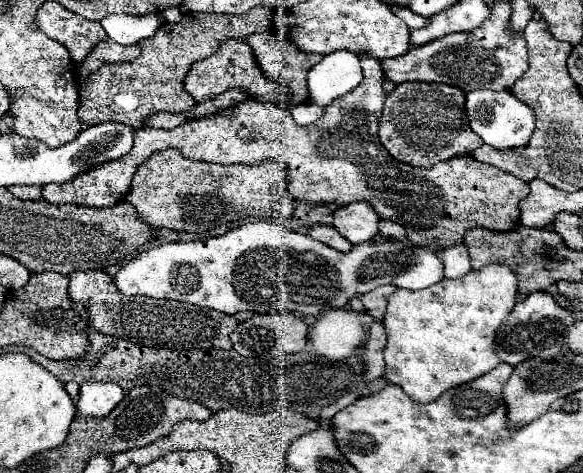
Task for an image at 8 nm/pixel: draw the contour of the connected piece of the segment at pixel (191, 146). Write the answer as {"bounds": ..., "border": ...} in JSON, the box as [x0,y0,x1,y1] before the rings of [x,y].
{"bounds":[43,56,529,248],"border":[[[359,56],[359,58],[363,64],[361,84],[353,92],[333,100],[333,104],[327,106],[325,116],[309,126],[299,126],[291,116],[289,106],[279,106],[273,102],[259,102],[259,100],[245,100],[213,116],[187,120],[173,130],[139,128],[133,134],[135,144],[129,154],[125,154],[123,158],[111,160],[105,166],[93,168],[93,172],[85,172],[77,176],[77,180],[71,180],[69,184],[61,184],[61,186],[47,184],[43,188],[43,198],[49,200],[51,204],[71,202],[71,204],[83,204],[83,206],[111,206],[111,204],[123,202],[137,168],[153,152],[163,150],[163,148],[175,148],[189,160],[203,160],[203,162],[215,162],[215,164],[257,164],[263,160],[287,162],[289,192],[295,200],[305,202],[309,206],[319,206],[319,204],[347,206],[351,202],[369,202],[381,218],[401,224],[407,230],[407,238],[417,246],[435,246],[435,248],[455,246],[455,244],[461,244],[465,232],[473,228],[489,228],[495,232],[507,232],[507,230],[517,228],[519,226],[519,200],[529,194],[529,184],[519,180],[517,176],[511,176],[509,172],[503,172],[495,166],[483,164],[475,160],[473,156],[451,158],[433,168],[415,168],[415,166],[397,162],[393,160],[393,156],[387,154],[387,150],[379,144],[379,136],[377,136],[379,118],[381,118],[383,104],[385,104],[385,92],[381,88],[385,76],[381,72],[381,64],[377,58],[371,58],[371,56]]]}

